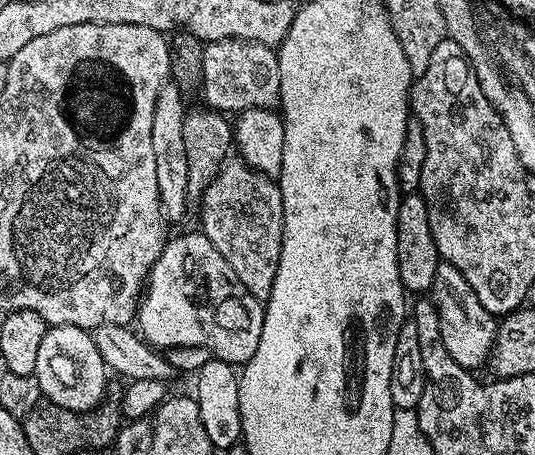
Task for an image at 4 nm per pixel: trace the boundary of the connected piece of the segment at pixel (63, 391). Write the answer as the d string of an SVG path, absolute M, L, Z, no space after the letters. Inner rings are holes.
M51 326L48 327L44 337L41 338L41 347L38 349L37 364L34 375L39 379L39 385L44 397L50 403L61 406L70 412L89 412L104 403L107 392L107 376L109 369L101 358L101 352L95 345L95 337L86 328L77 326Z

